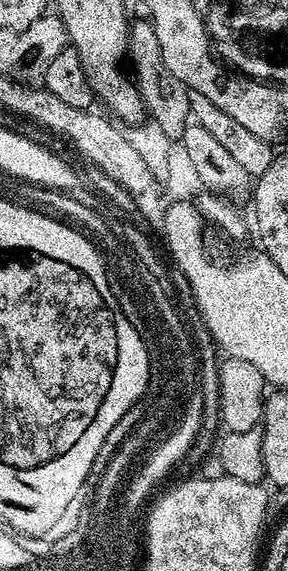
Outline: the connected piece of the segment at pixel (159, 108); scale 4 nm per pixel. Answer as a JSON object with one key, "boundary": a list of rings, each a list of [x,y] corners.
{"boundary":[[[132,19],[127,30],[127,55],[126,59],[135,67],[133,71],[133,83],[139,97],[143,99],[146,115],[157,126],[161,126],[161,134],[165,134],[168,140],[175,142],[182,137],[187,129],[191,107],[189,106],[189,89],[178,80],[165,66],[165,58],[161,58],[161,41],[157,39],[157,30],[150,19]]]}

